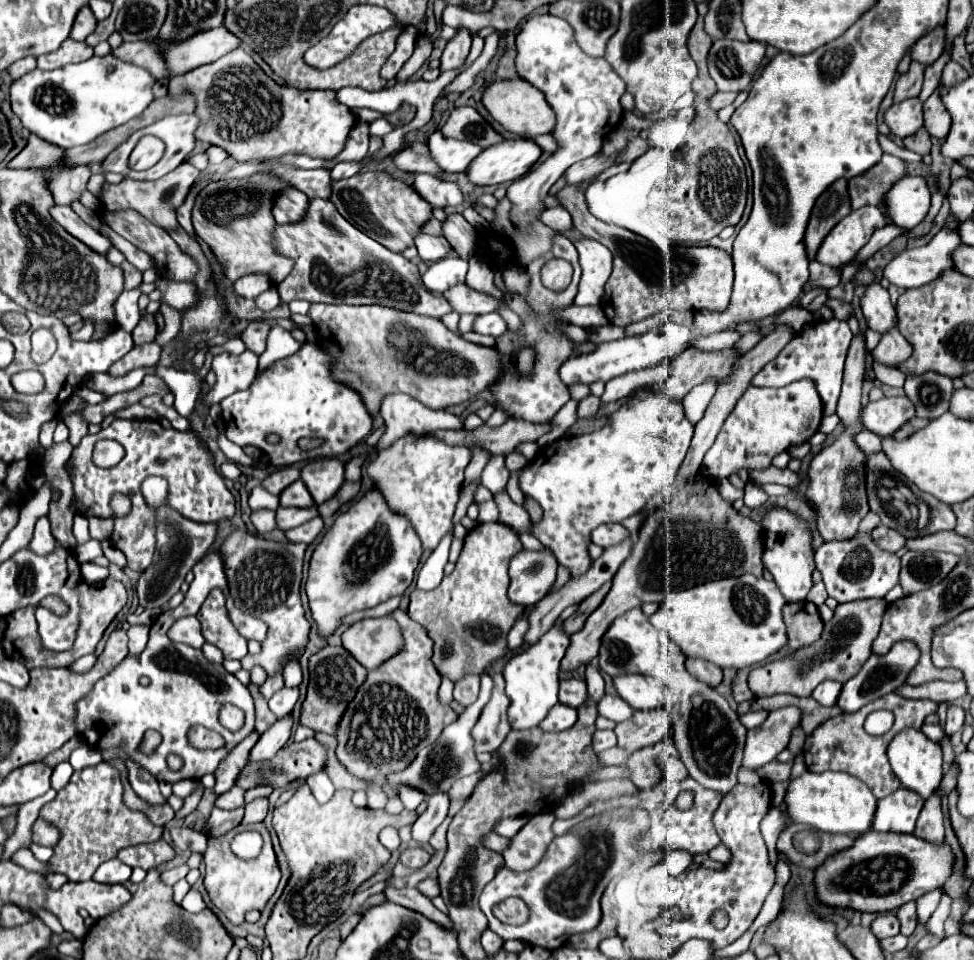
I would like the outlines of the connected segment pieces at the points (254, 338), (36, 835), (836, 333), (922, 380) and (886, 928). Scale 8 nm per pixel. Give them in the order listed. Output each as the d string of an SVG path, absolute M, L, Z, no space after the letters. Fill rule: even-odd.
M253 320L249 322L249 326L239 334L239 338L245 342L245 348L261 354L265 350L265 342L267 342L267 334L269 334L269 324L265 320Z
M37 818L33 828L31 828L31 840L33 844L41 844L41 846L53 846L59 840L59 832L57 828L53 828L49 822Z
M815 320L815 324L807 326L803 332L797 332L795 338L779 352L775 360L765 364L765 368L751 380L753 386L769 386L769 388L781 388L791 382L809 378L815 384L817 394L823 402L823 414L831 416L835 414L837 398L841 392L841 380L843 380L843 364L847 358L847 350L851 344L851 330L847 322L841 320Z
M927 372L927 376L907 376L905 380L905 396L913 402L915 414L925 420L935 420L949 410L953 390L953 380L949 376L937 376L935 372Z
M879 914L875 918L875 922L871 924L871 930L879 940L897 936L899 934L899 920L895 914Z

